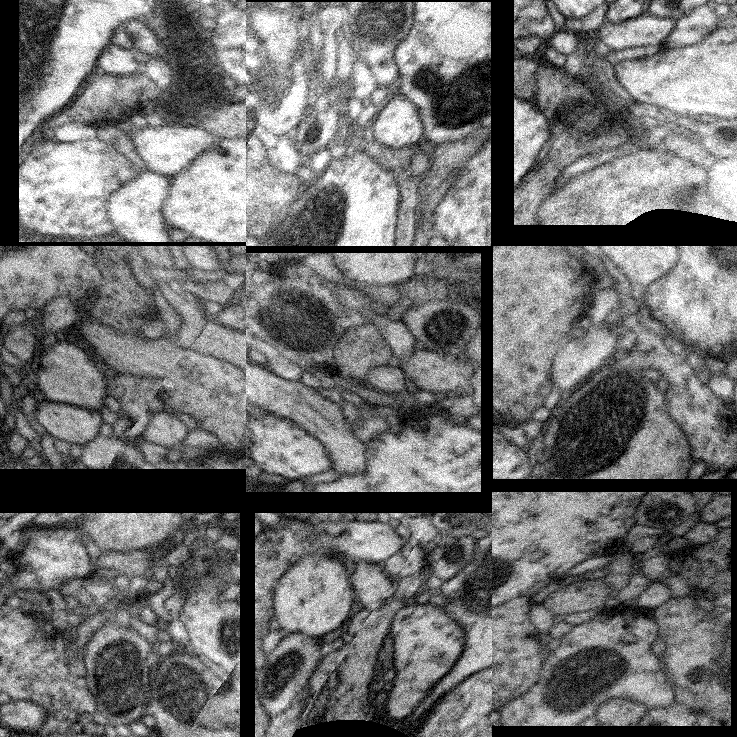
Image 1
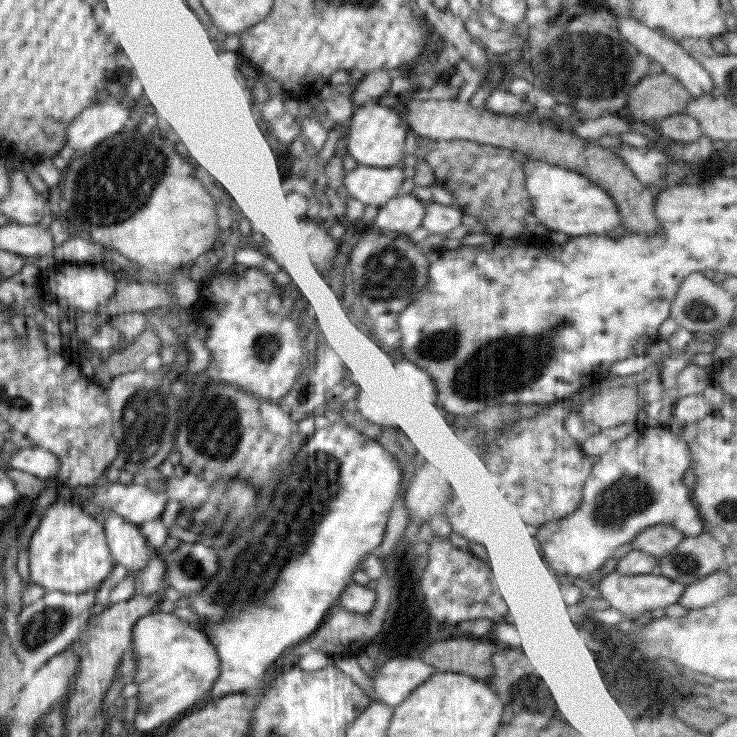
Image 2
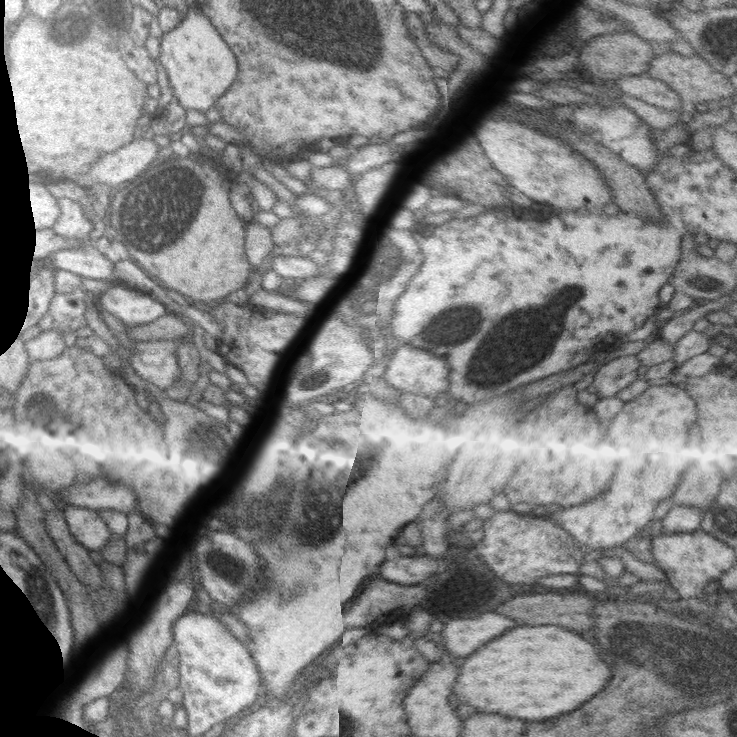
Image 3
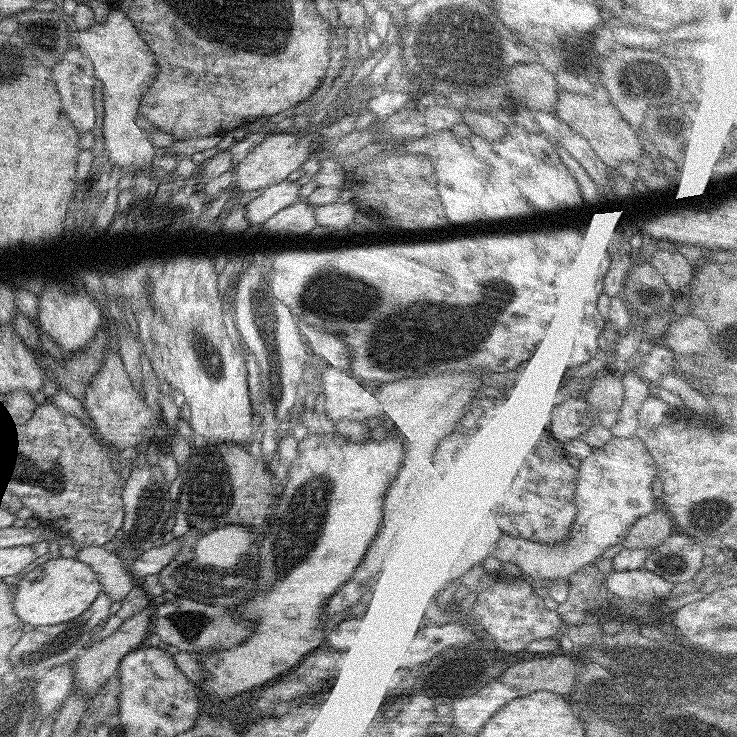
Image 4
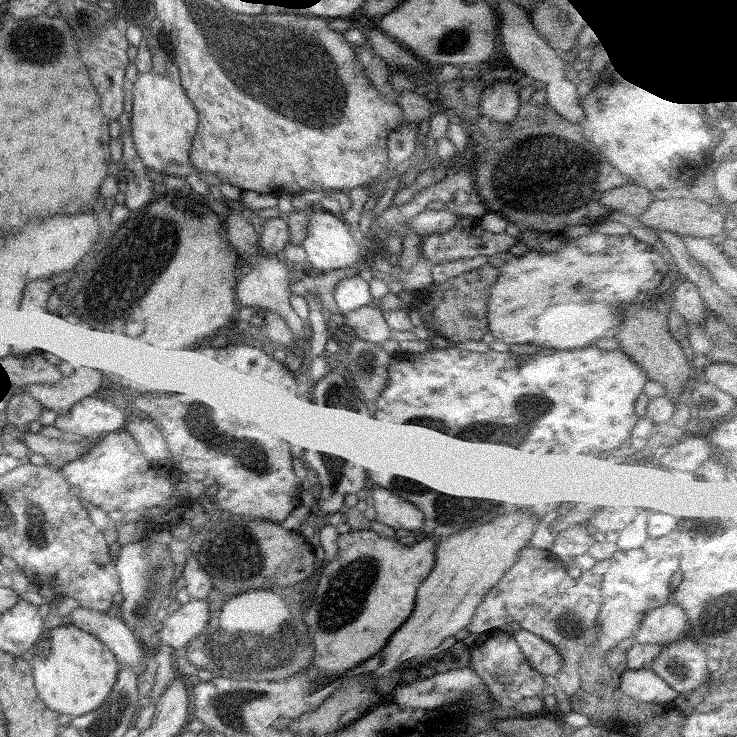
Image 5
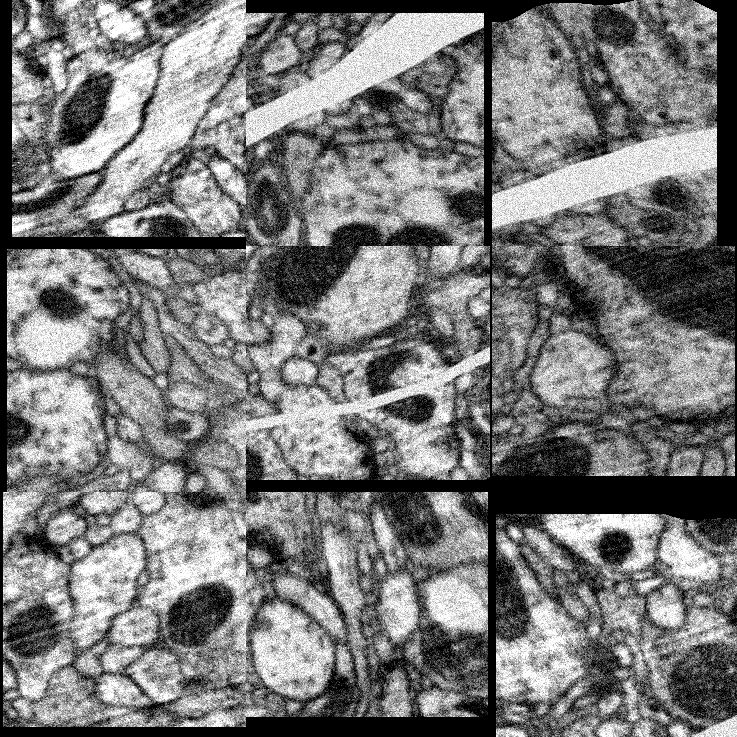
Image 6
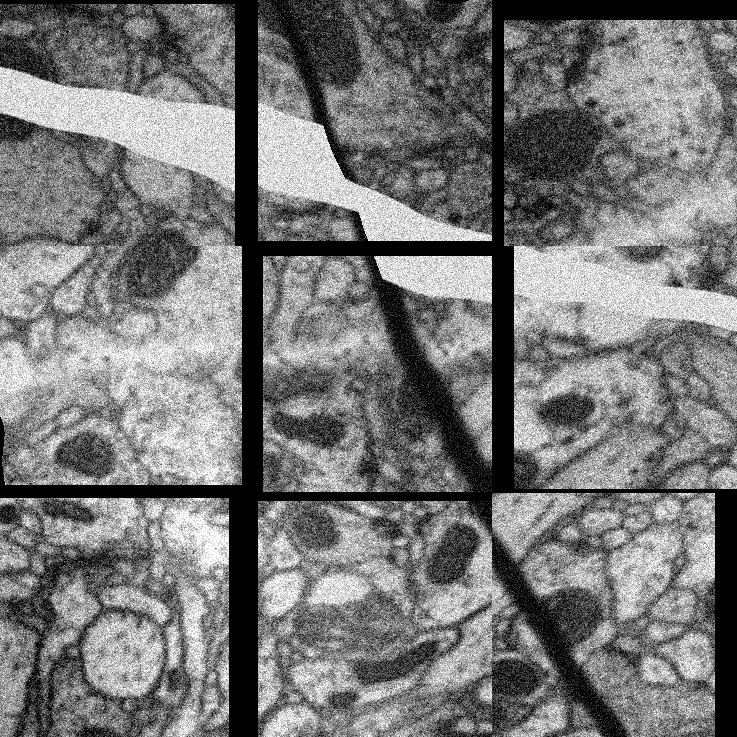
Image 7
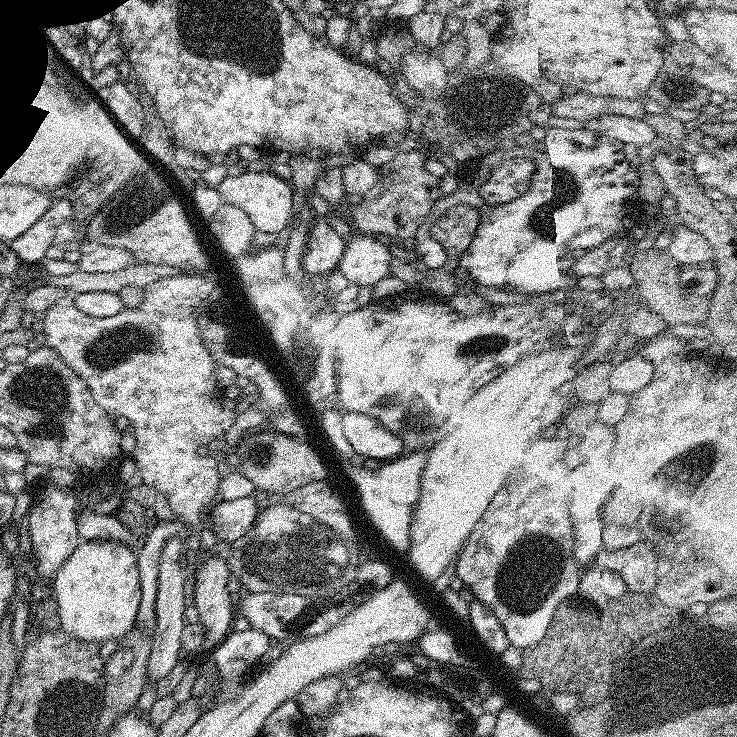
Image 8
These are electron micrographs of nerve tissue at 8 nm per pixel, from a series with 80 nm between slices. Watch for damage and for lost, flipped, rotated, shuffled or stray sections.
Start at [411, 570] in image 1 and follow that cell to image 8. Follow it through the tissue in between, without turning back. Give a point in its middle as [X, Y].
[89, 527]

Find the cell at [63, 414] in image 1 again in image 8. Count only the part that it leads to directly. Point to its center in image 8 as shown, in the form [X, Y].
[326, 247]

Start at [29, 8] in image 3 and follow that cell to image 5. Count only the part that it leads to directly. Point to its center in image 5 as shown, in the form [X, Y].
[25, 4]

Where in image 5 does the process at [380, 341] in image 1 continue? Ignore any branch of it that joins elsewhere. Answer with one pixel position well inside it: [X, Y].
[630, 200]

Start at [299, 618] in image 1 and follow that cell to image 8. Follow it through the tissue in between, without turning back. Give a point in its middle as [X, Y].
[98, 589]

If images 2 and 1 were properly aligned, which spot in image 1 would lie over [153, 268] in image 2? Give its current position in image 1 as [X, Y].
[128, 534]

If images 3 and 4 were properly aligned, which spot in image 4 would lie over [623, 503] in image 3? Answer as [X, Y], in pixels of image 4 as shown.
[574, 544]

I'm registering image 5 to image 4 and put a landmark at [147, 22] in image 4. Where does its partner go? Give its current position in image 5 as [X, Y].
[196, 73]

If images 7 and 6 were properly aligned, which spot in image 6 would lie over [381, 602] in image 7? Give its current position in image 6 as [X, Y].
[27, 144]

